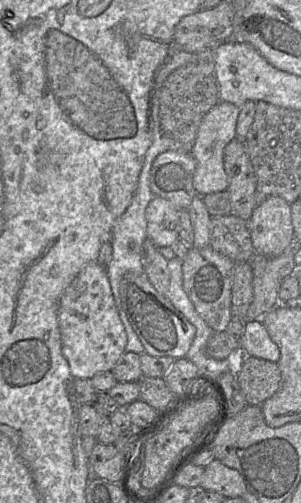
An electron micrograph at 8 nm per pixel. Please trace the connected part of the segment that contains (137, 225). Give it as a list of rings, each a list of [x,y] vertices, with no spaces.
[[[153,95],[151,98],[151,117],[153,119],[153,141],[145,154],[144,164],[142,166],[139,175],[138,186],[134,193],[134,196],[129,206],[127,207],[125,212],[118,218],[112,229],[111,232],[112,259],[106,268],[115,305],[117,307],[119,317],[124,325],[124,329],[127,335],[126,351],[134,352],[138,355],[144,353],[145,349],[141,341],[139,340],[137,334],[133,330],[126,316],[126,313],[123,309],[119,288],[120,288],[120,281],[125,273],[133,272],[134,274],[142,274],[144,272],[143,242],[147,238],[146,208],[149,202],[154,198],[154,194],[152,193],[150,188],[150,173],[155,157],[157,157],[159,154],[162,153],[162,150],[160,148],[163,144],[162,133],[161,133],[161,122],[156,112],[156,101],[153,101]]]

